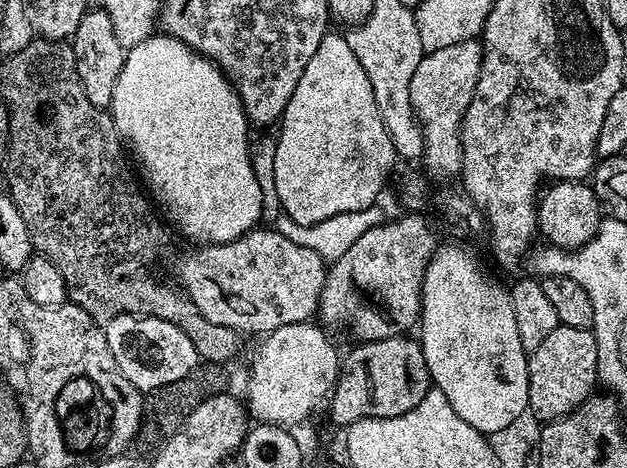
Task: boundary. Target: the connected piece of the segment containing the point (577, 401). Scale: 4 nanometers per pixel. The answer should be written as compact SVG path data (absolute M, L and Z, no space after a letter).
M561 324L529 355L530 393L529 413L542 418L543 423L554 422L577 410L599 385L598 345L593 330L568 328Z

